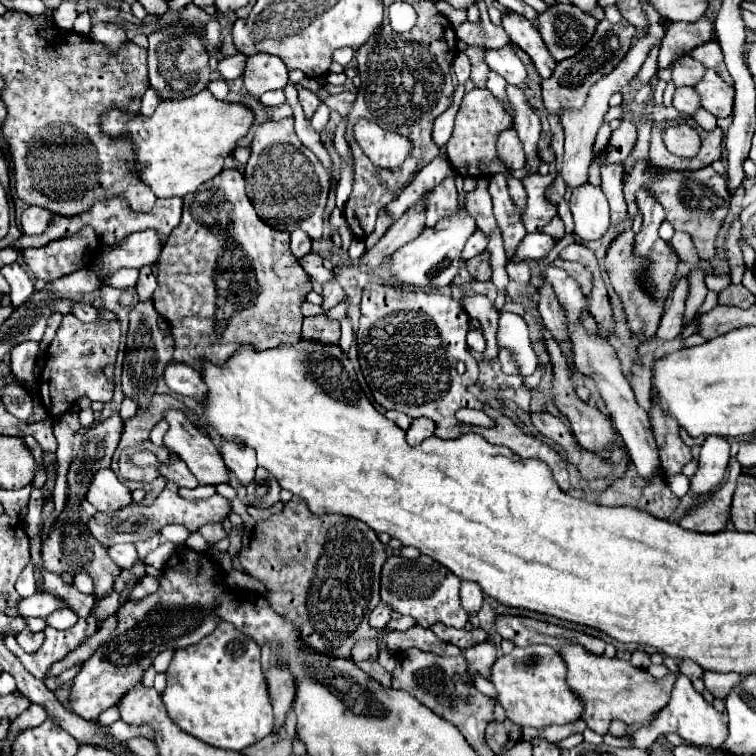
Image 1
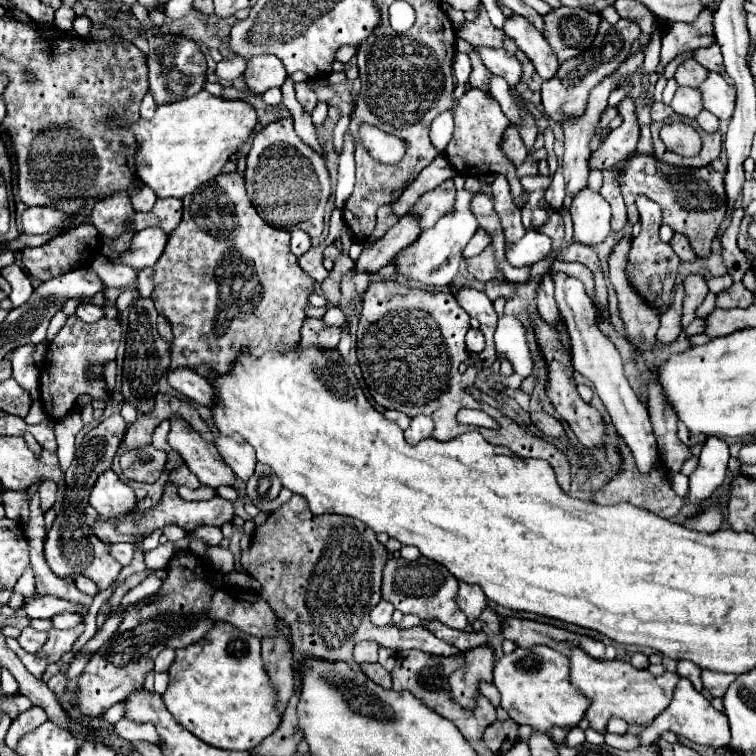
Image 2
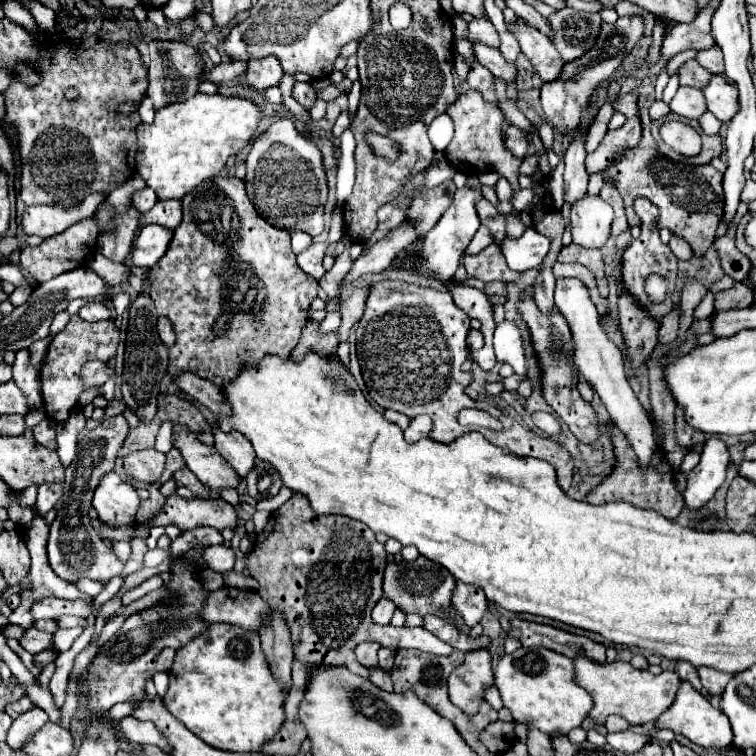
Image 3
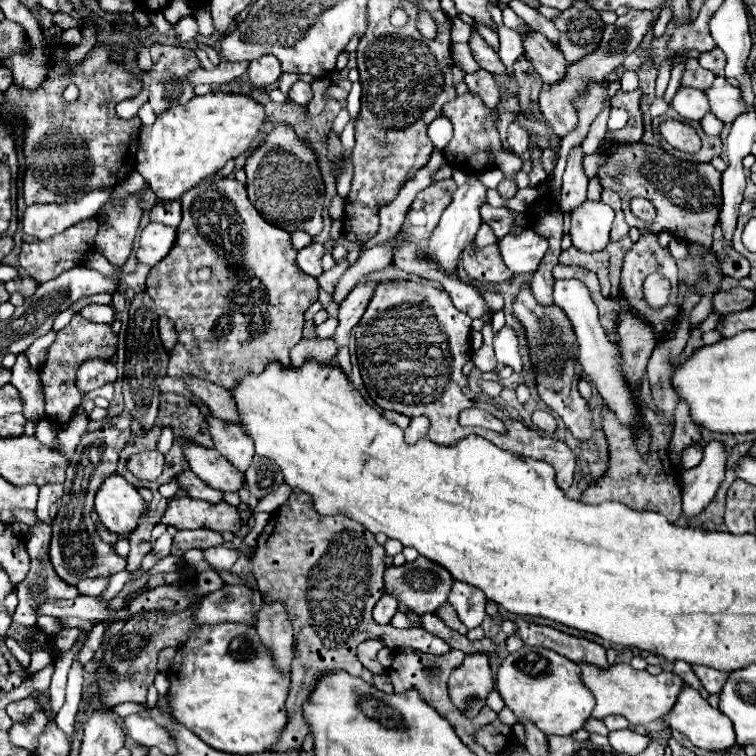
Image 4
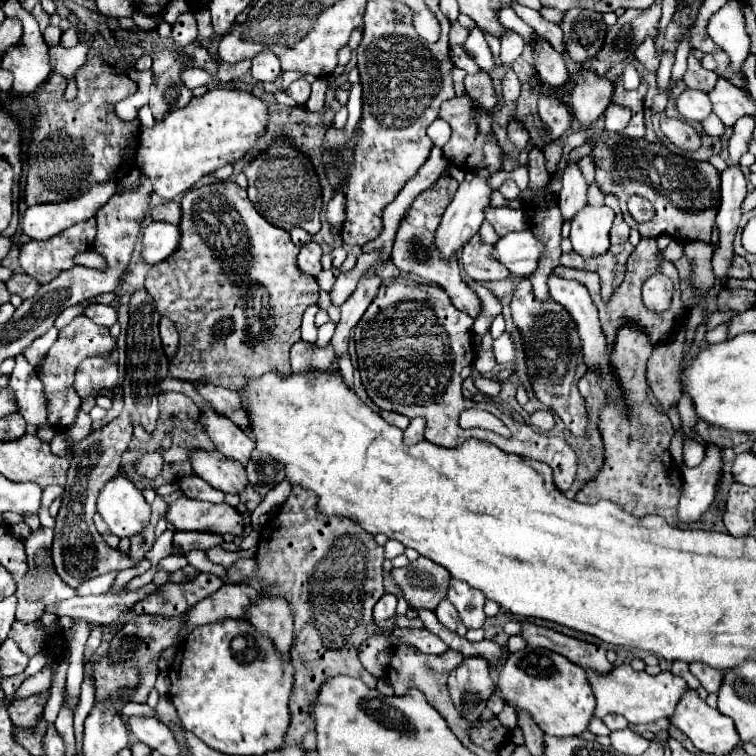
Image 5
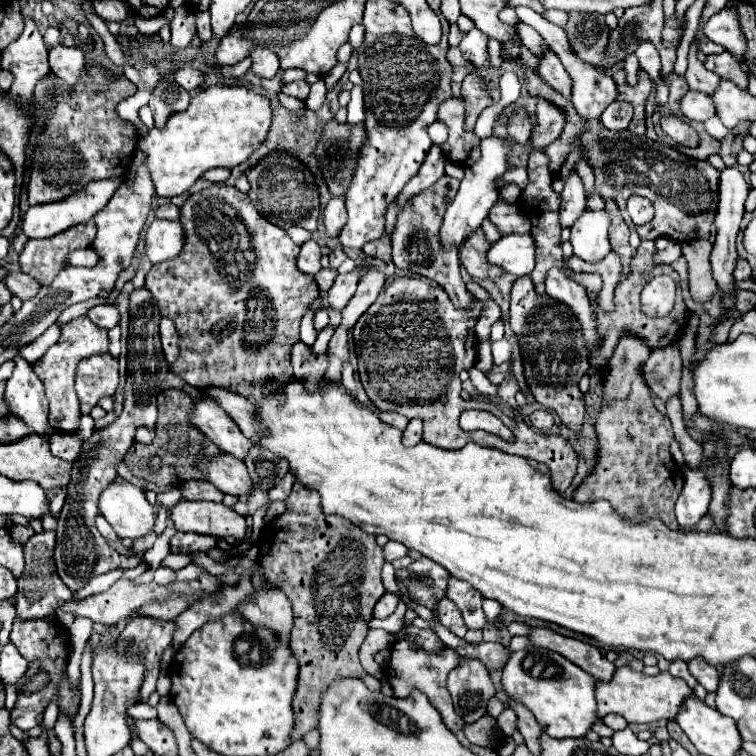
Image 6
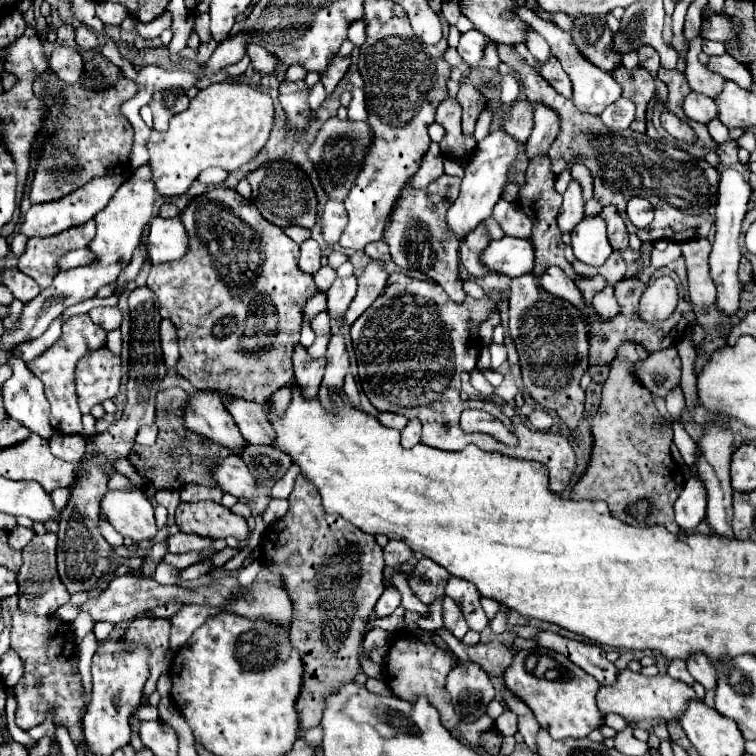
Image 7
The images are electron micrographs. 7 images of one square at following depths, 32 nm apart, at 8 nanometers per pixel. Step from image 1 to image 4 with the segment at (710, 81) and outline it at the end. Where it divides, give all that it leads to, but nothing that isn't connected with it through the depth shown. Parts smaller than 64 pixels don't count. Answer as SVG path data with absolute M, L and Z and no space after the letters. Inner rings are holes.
M718 76L712 84L712 88L706 92L708 100L710 100L710 108L712 112L724 122L724 124L732 124L736 120L736 116L744 114L750 106L742 100L742 92L738 86L732 86L726 78Z

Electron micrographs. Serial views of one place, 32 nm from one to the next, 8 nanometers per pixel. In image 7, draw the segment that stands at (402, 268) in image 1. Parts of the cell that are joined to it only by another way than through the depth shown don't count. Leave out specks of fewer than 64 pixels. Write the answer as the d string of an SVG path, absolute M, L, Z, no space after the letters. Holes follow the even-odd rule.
M504 130L490 132L478 144L476 156L472 158L472 162L466 168L460 196L448 210L448 226L458 238L466 236L468 230L476 228L476 224L480 224L482 220L486 220L492 214L494 204L502 198L502 192L508 184L508 172L512 170L512 164L516 162L516 154L518 154L518 142L514 140L514 136L510 136Z

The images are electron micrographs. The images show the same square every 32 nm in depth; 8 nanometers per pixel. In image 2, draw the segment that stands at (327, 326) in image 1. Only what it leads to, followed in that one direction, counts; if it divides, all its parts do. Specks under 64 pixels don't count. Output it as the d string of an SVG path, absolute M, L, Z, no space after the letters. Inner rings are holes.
M306 318L302 326L302 340L298 348L322 348L322 350L332 350L340 342L340 328L326 328L322 320L316 318Z

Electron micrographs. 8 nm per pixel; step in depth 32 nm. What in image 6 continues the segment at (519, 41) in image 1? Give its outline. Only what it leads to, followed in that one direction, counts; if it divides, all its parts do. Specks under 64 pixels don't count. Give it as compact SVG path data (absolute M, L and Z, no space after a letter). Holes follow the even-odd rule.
M546 52L546 56L538 64L538 74L542 80L546 80L556 92L562 96L570 96L572 82L568 80L568 74L564 72L564 66L560 64L560 58L556 58L554 52Z

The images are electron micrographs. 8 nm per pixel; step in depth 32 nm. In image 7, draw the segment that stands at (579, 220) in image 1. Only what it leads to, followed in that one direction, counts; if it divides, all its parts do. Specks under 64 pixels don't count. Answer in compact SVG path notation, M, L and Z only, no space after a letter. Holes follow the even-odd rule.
M600 216L582 218L582 222L576 226L576 232L572 232L572 248L580 262L588 266L602 266L614 252L606 238L604 220Z

